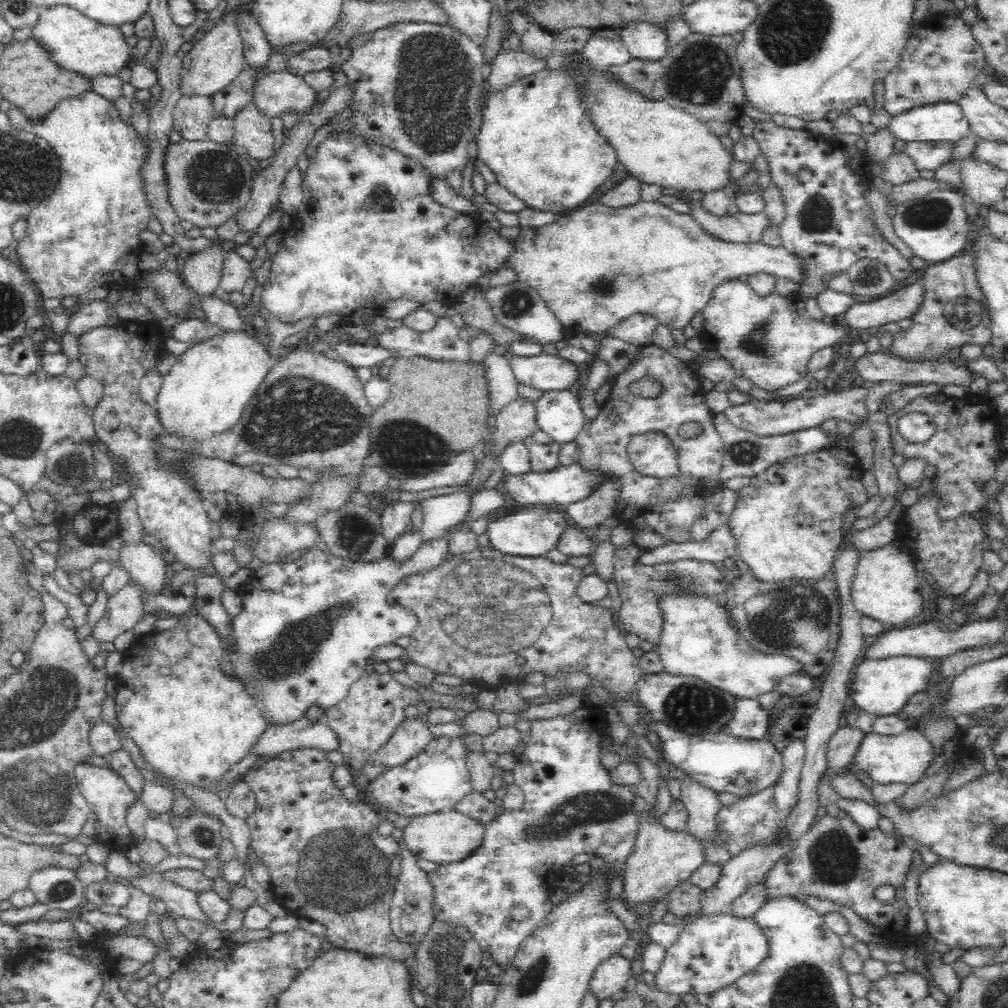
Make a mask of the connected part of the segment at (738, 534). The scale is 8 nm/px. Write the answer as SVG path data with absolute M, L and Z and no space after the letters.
M830 445L804 456L794 456L773 464L768 470L751 478L748 486L737 490L734 510L727 520L730 532L737 543L737 553L743 567L766 583L788 578L819 580L833 569L839 544L844 537L844 518L853 510L858 519L870 495L862 483L862 465L855 457L855 451L846 447Z

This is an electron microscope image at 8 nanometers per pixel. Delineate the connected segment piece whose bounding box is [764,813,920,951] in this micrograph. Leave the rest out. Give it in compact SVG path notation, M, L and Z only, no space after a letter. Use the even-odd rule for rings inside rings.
M820 816L806 834L798 840L788 855L782 856L765 875L768 885L766 897L775 896L817 896L828 898L836 904L855 912L877 928L881 940L887 946L910 951L919 934L908 934L908 905L906 904L906 878L912 870L911 848L898 842L877 828L862 829L852 817ZM880 886L892 886L894 898L886 904L876 900Z

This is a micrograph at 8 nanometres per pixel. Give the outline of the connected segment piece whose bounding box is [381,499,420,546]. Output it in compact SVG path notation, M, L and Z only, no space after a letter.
M396 499L381 512L383 535L391 546L399 538L398 536L404 534L416 504L420 505L420 501L408 502Z

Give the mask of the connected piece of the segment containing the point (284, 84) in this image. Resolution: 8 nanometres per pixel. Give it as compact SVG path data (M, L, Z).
M266 68L259 72L263 72L263 76L259 77L255 95L252 98L258 108L261 109L261 112L270 117L278 117L286 112L304 115L314 108L316 100L320 98L320 92L315 90L311 84L306 83L305 78L291 74L288 71L266 75Z

